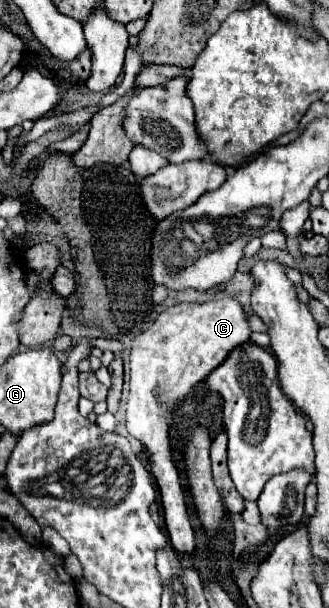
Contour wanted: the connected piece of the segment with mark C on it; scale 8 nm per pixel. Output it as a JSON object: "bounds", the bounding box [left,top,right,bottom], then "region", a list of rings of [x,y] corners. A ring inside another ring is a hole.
{"bounds":[126,296,250,552],"region":[[[226,296],[204,304],[176,304],[164,310],[148,332],[142,332],[132,342],[130,350],[130,394],[126,404],[126,428],[138,438],[150,460],[150,472],[160,490],[164,510],[164,524],[170,544],[176,552],[194,550],[194,530],[188,518],[180,474],[172,460],[170,450],[170,416],[176,404],[190,394],[224,358],[250,338],[250,326],[242,306]]]}

